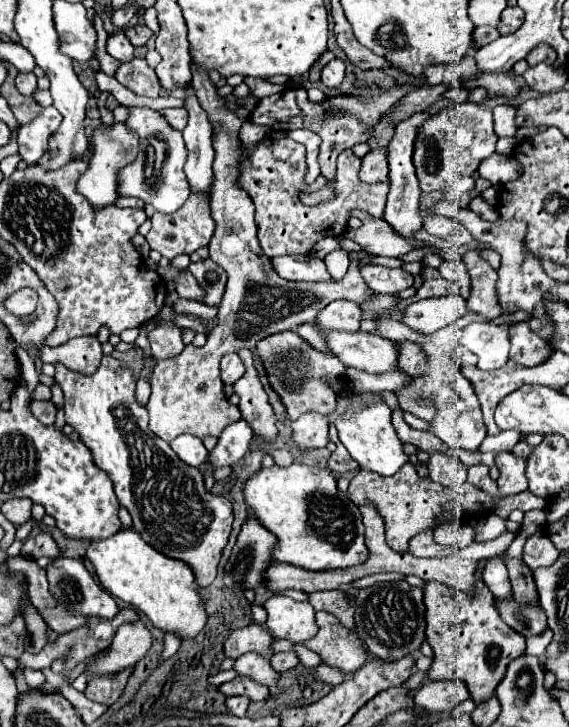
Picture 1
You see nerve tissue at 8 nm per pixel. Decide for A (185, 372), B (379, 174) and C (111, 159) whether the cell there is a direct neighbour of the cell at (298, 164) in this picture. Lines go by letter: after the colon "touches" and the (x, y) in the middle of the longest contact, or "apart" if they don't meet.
A: touches (253, 206)
B: touches (366, 182)
C: apart

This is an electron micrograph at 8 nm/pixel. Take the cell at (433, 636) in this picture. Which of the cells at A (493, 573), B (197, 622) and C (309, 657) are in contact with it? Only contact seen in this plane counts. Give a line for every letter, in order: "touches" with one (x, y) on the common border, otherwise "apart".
A: touches (487, 586)
B: apart
C: apart

